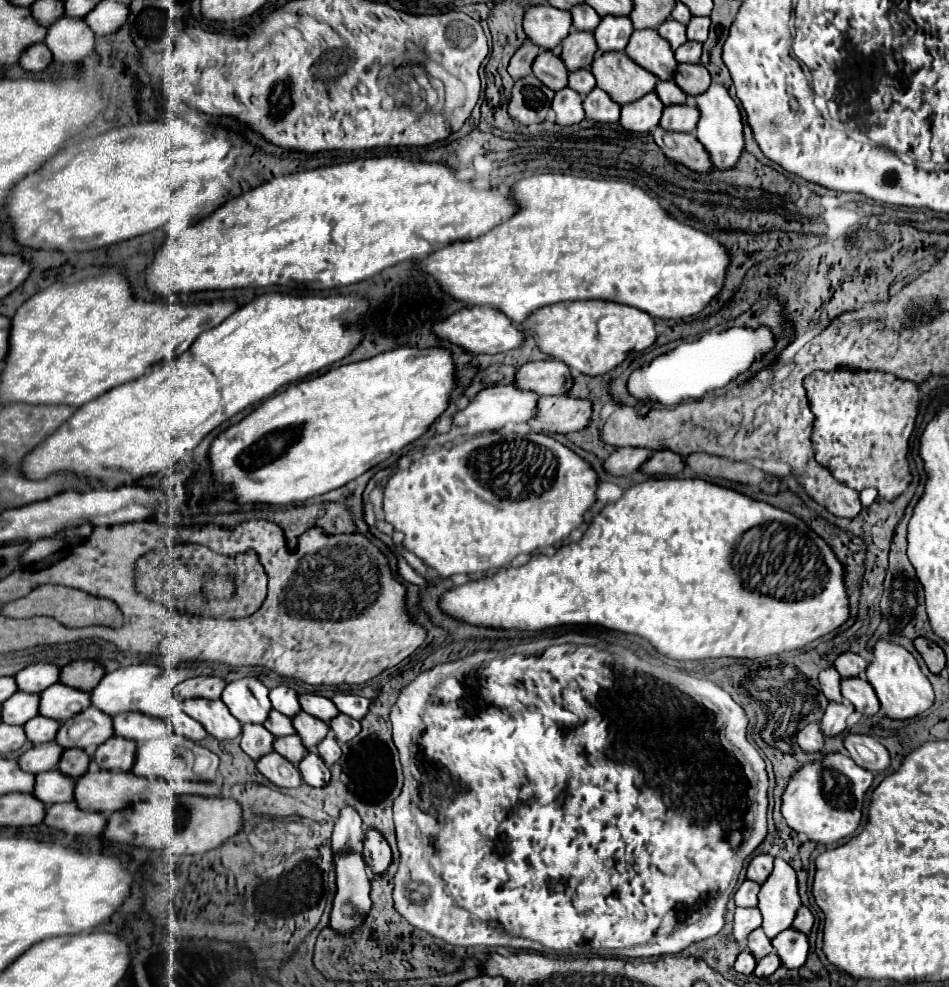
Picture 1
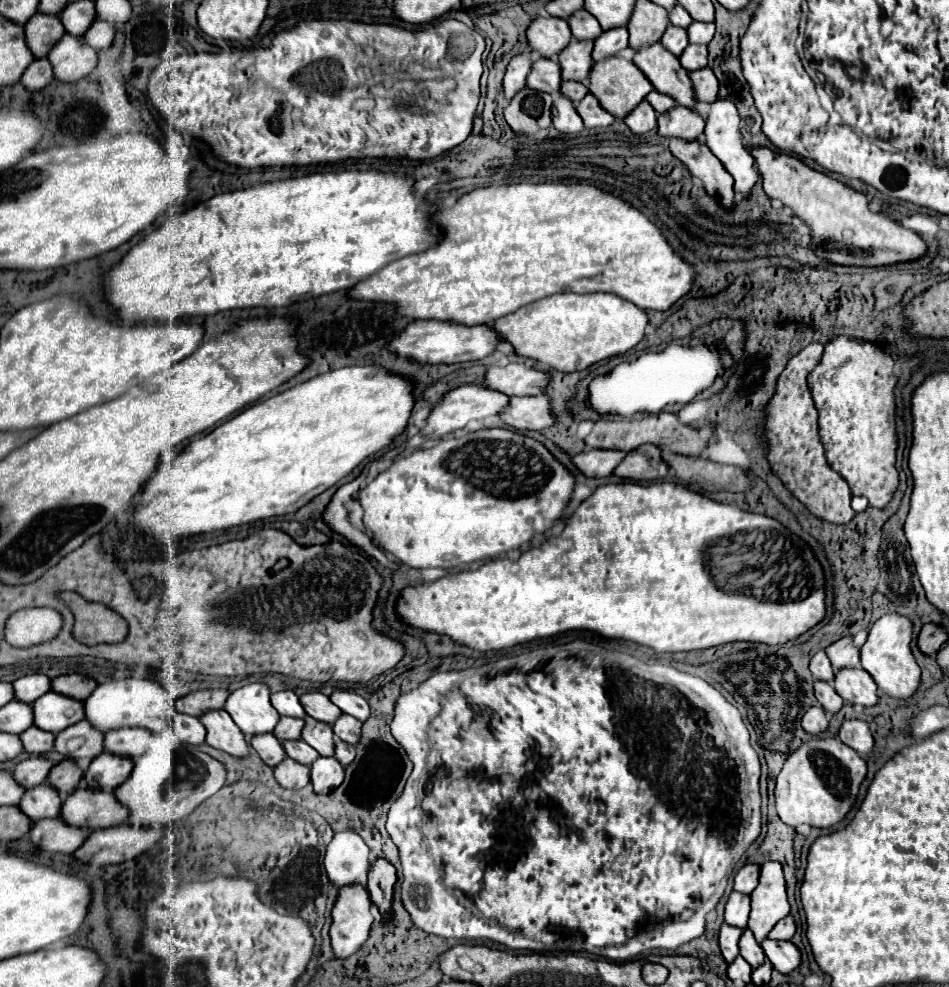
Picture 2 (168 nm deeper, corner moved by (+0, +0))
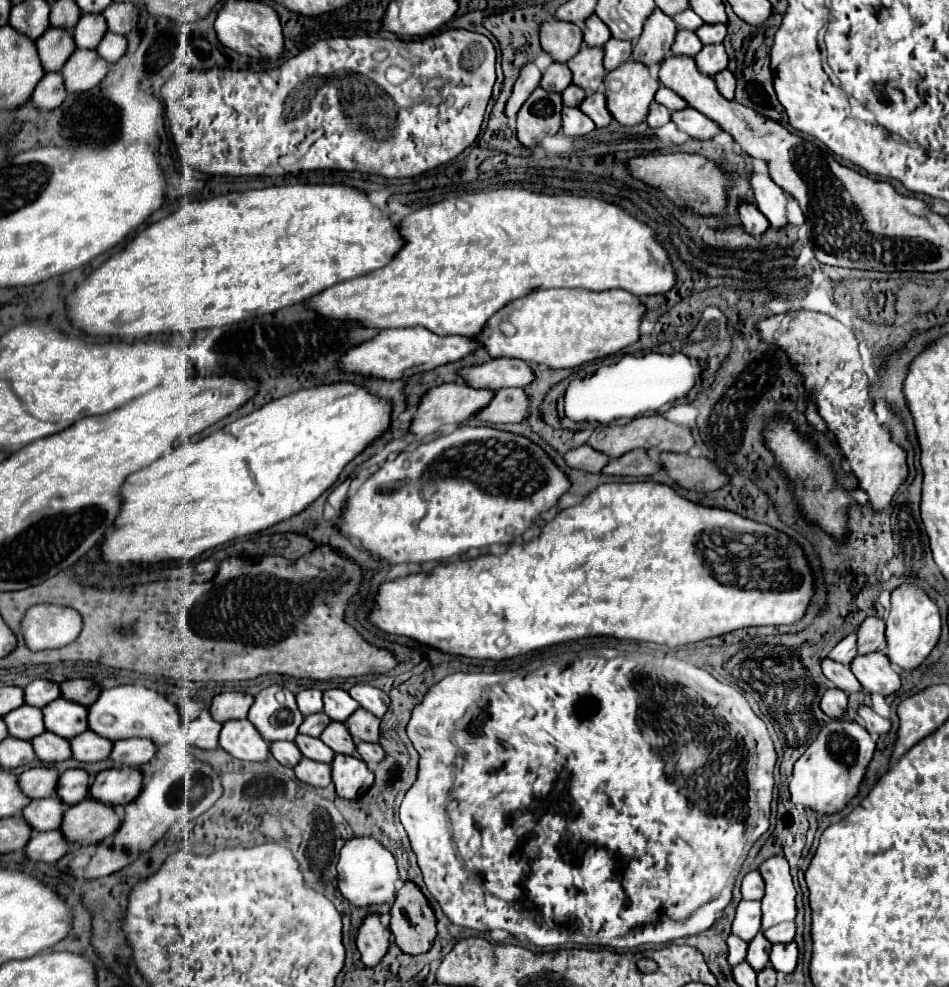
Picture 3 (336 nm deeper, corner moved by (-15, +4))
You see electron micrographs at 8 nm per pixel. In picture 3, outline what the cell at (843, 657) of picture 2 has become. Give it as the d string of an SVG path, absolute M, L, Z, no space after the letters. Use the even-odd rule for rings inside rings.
M877 616L865 618L857 636L859 636L859 654L879 652L879 650L887 648L883 618L877 618Z

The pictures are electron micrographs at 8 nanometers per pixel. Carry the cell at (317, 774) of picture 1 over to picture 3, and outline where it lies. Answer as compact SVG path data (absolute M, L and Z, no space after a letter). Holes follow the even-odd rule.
M337 754L333 764L333 784L337 790L337 796L341 798L357 798L359 790L365 792L373 784L373 772L363 764L363 760L355 756L343 756Z

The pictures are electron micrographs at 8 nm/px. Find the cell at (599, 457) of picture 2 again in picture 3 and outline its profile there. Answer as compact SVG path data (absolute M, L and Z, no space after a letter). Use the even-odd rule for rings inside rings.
M579 446L565 454L565 462L569 468L585 470L585 472L601 472L601 468L609 462L607 456L595 452L591 446Z

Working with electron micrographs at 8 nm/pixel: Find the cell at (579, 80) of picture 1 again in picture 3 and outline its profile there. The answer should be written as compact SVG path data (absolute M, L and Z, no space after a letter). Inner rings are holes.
M571 84L569 88L565 88L561 98L563 98L563 106L575 106L577 108L585 100L585 92L583 92L583 88Z

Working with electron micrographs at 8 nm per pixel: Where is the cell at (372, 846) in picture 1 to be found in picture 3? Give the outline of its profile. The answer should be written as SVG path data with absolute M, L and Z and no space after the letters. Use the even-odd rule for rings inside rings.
M405 882L391 908L389 930L395 936L395 944L411 956L425 954L433 948L437 936L437 918L427 898L413 882Z

